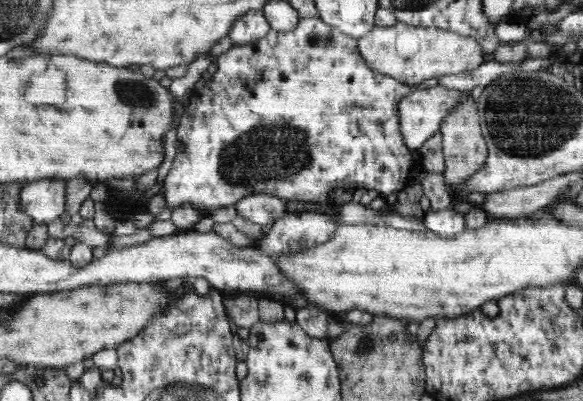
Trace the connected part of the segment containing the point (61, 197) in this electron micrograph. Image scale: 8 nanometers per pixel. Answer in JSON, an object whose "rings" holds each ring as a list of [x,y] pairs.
{"rings":[[[39,180],[27,182],[19,191],[21,209],[33,221],[48,224],[57,218],[65,218],[67,201],[66,181]]]}

